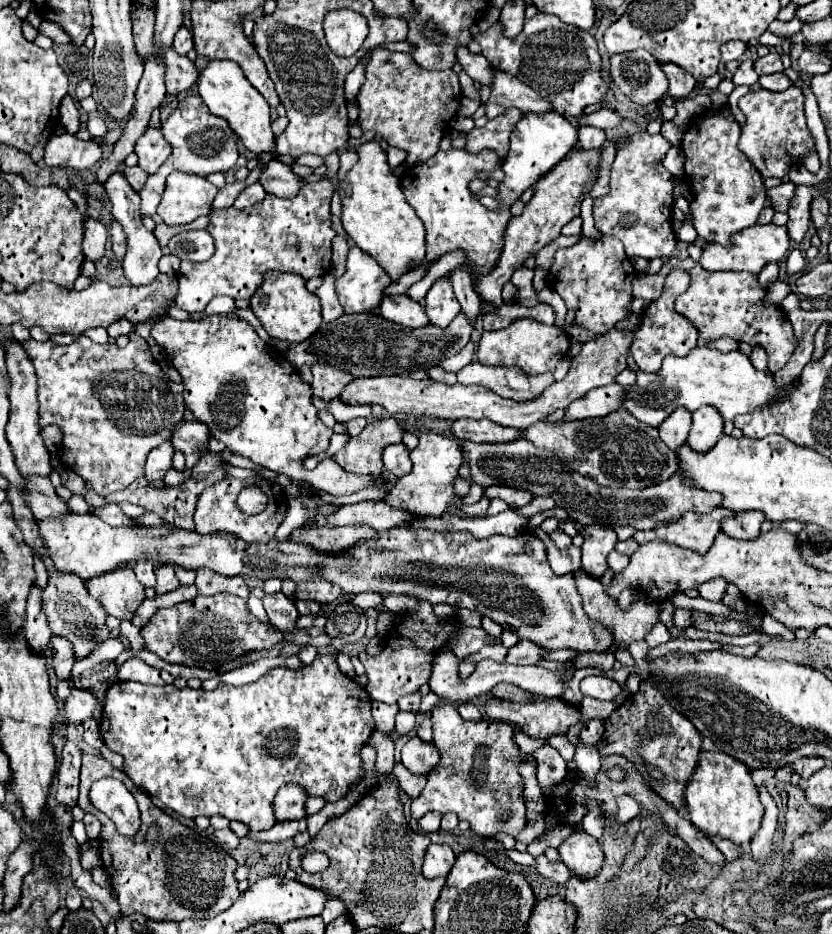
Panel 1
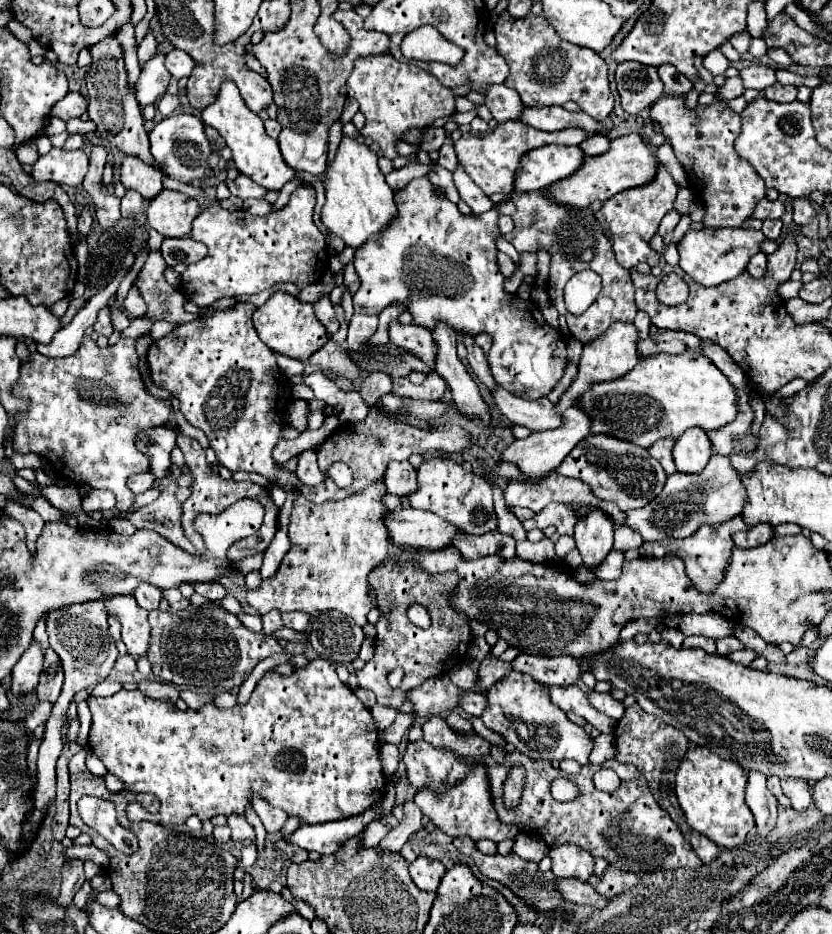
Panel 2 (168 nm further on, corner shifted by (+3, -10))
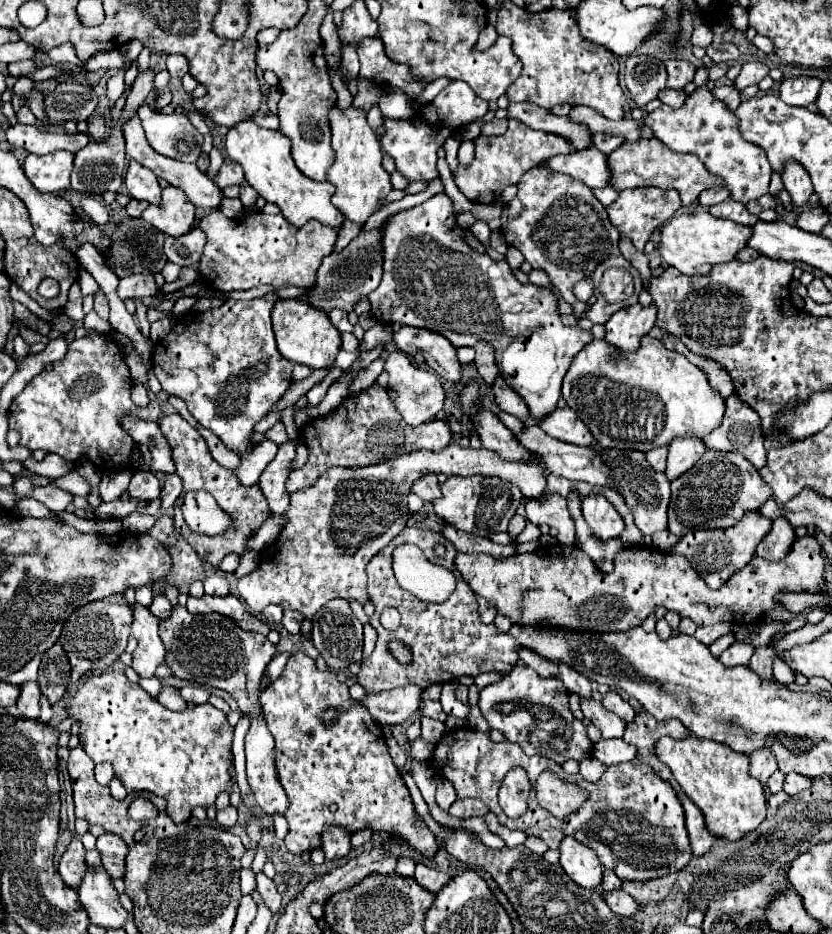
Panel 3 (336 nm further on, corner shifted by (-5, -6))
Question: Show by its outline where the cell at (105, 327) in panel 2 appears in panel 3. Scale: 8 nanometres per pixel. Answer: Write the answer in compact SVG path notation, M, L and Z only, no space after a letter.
M95 291L95 311L97 311L97 315L101 317L101 319L107 319L109 317L109 303L107 303L107 299L105 299L105 295L103 295L103 291Z

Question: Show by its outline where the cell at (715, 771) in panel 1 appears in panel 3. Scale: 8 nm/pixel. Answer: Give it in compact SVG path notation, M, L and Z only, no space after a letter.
M687 735L685 739L661 737L655 743L655 755L659 757L659 761L669 765L685 795L703 811L707 829L715 837L737 841L763 823L767 813L767 797L763 785L747 773L747 755L725 747L723 743L697 739L691 735Z

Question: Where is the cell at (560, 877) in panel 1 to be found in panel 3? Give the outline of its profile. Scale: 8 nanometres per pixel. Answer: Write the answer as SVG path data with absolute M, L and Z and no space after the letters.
M623 889L611 891L611 893L601 893L601 895L603 895L605 903L611 907L611 911L621 917L633 917L641 909L641 905Z

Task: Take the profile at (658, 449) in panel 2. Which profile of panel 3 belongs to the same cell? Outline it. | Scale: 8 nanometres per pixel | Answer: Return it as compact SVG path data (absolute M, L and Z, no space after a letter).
M655 447L649 453L645 453L645 459L653 467L653 471L665 471L667 463L667 447Z

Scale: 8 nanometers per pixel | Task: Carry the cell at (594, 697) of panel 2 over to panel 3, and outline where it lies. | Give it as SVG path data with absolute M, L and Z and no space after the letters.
M607 693L605 697L603 697L603 707L605 709L609 709L609 711L613 711L615 715L619 715L625 723L631 723L633 719L635 719L635 711L631 709L631 705L627 703L627 701L623 701L617 693Z

